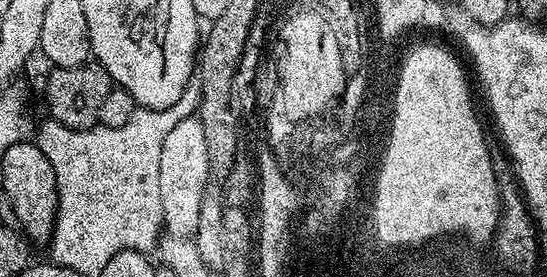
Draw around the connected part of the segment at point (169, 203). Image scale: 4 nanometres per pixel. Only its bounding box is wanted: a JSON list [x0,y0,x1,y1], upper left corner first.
[158,116,211,237]

